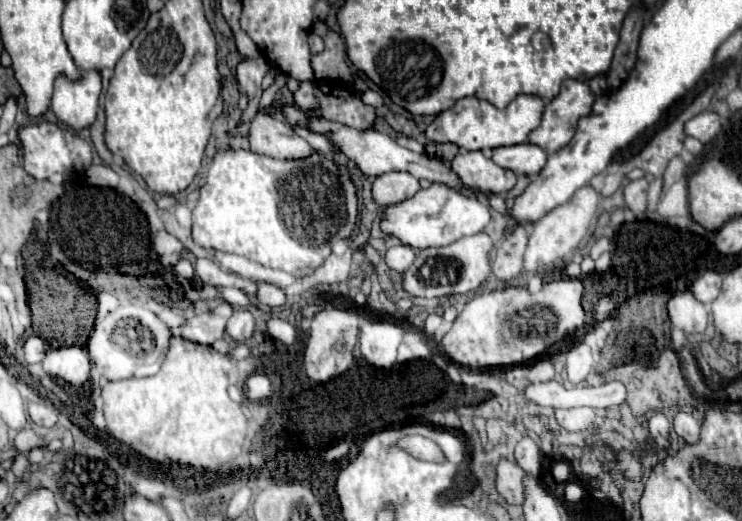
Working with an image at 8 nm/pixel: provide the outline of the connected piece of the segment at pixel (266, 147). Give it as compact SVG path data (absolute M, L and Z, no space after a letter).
M259 112L251 122L249 148L255 154L265 154L277 160L301 160L315 152L289 124L269 112Z

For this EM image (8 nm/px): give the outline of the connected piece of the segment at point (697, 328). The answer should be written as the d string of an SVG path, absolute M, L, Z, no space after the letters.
M677 292L667 304L673 326L687 334L701 334L707 328L707 308L691 292Z

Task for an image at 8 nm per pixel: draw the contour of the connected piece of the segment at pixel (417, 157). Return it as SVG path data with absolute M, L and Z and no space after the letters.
M283 106L283 114L287 116L287 122L289 124L299 124L299 126L305 126L317 134L323 134L327 136L331 142L339 144L341 150L357 162L359 170L367 176L381 176L385 172L391 172L391 170L397 170L397 172L409 172L413 174L415 178L427 178L429 182L437 182L437 184L443 184L443 186L449 186L453 190L459 190L467 196L473 196L473 190L465 184L461 184L461 178L451 170L447 168L441 160L437 158L429 158L425 154L415 154L403 146L399 146L391 136L387 134L381 134L377 130L353 130L349 126L337 126L335 122L325 122L325 118L317 118L317 116L305 116L305 112L299 108L299 106Z

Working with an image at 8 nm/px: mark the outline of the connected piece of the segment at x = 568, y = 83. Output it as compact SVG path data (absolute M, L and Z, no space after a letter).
M565 80L559 96L545 106L541 124L529 134L529 142L541 146L549 154L557 152L569 144L575 134L577 120L587 116L591 106L593 94L589 86L579 80Z

